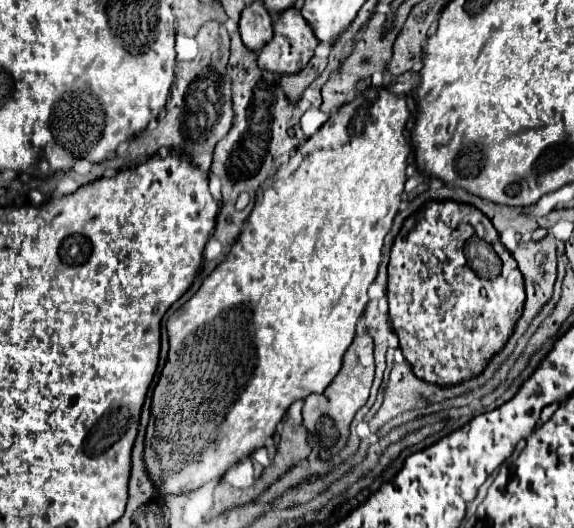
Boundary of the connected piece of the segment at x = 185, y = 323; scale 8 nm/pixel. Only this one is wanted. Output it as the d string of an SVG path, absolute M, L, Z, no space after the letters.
M370 86L364 94L356 96L350 104L344 104L336 114L328 118L328 122L314 136L310 136L302 146L296 148L294 156L290 156L290 160L282 164L280 170L262 184L262 188L258 188L256 206L248 218L246 230L240 234L240 240L232 246L226 260L202 282L198 292L168 318L168 324L166 324L168 336L170 336L168 362L152 394L152 418L148 424L146 448L144 448L146 468L148 468L150 478L158 486L158 496L184 494L226 474L230 466L234 466L244 456L250 456L254 448L264 446L266 438L274 434L276 424L282 420L284 412L294 400L306 398L312 392L324 392L324 388L340 372L342 356L346 348L350 346L354 338L356 322L368 304L368 286L376 278L378 264L382 260L384 236L392 228L392 220L398 214L398 208L402 202L406 168L408 168L408 158L412 152L408 138L404 134L408 120L410 120L408 96L392 94L386 86L380 86L380 88Z

